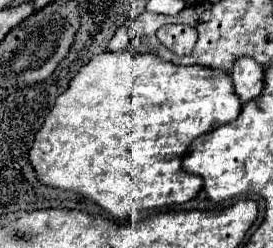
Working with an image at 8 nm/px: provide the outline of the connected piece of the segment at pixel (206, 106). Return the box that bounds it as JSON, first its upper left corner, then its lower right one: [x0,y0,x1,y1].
[29,50,241,220]

